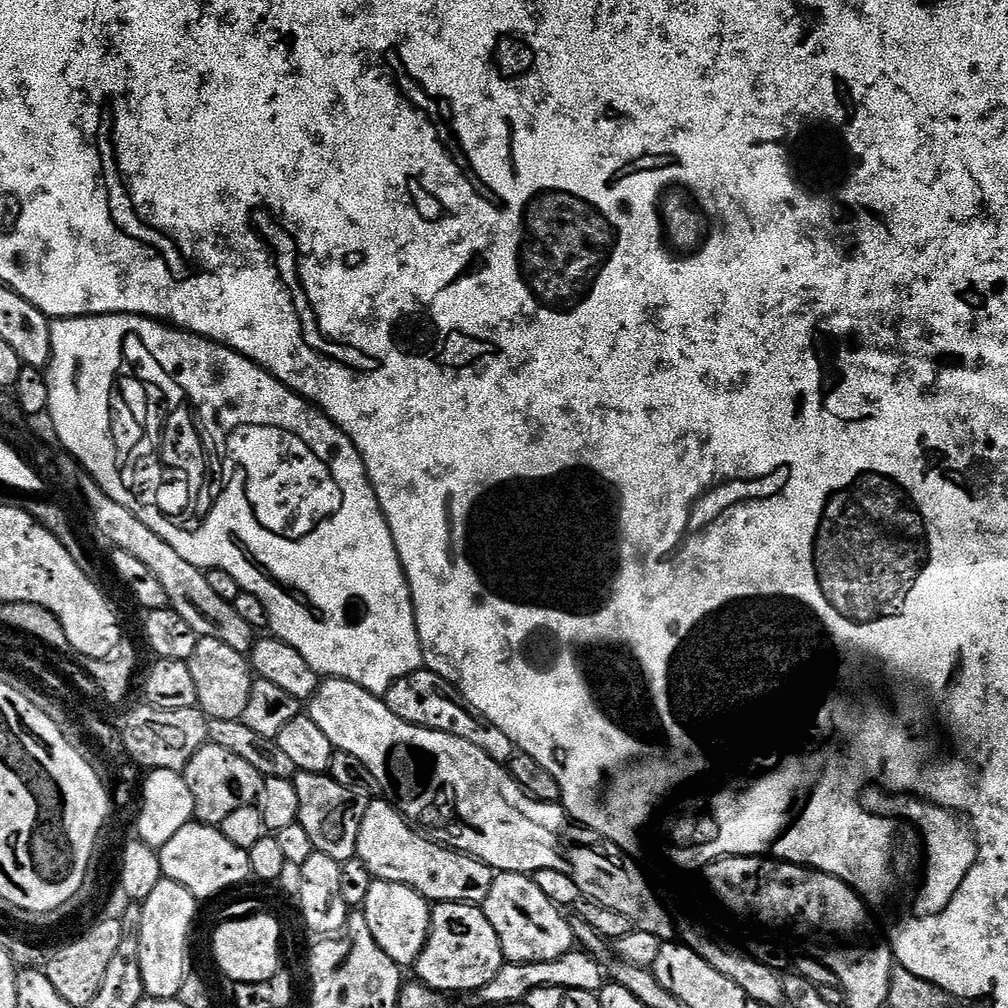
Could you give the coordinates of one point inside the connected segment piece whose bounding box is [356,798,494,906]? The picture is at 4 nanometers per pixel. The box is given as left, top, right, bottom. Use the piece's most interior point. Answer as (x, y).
(387, 845)

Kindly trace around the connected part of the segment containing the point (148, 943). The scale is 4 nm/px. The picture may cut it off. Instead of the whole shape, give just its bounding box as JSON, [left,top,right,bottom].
[140,878,198,1000]

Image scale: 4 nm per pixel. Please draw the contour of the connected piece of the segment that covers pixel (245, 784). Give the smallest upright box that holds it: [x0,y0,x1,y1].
[184,743,265,826]

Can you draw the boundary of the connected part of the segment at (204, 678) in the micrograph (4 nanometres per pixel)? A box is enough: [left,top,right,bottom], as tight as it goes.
[187,636,254,720]

